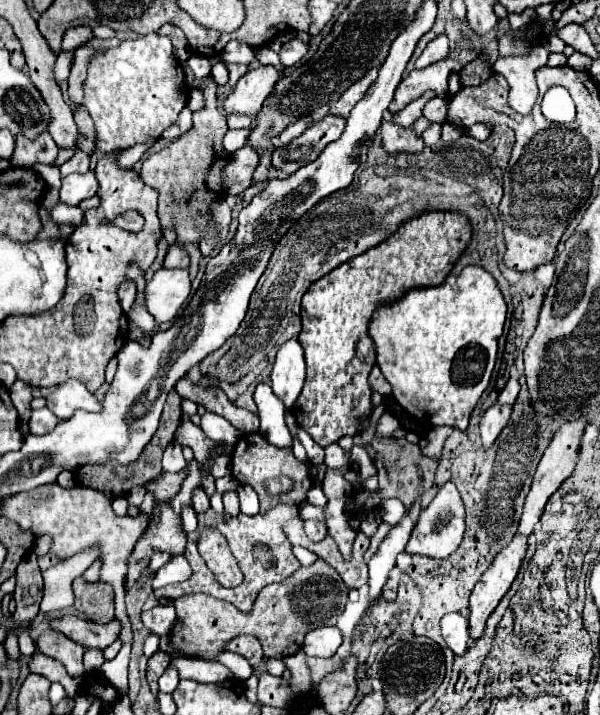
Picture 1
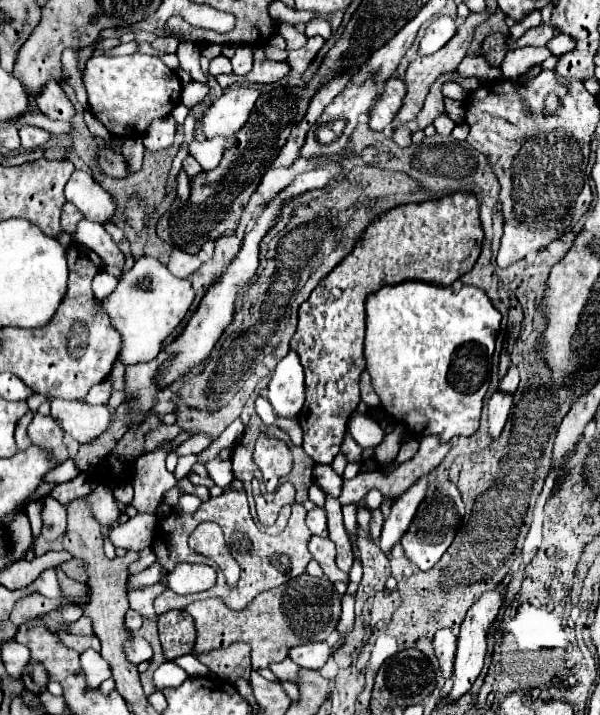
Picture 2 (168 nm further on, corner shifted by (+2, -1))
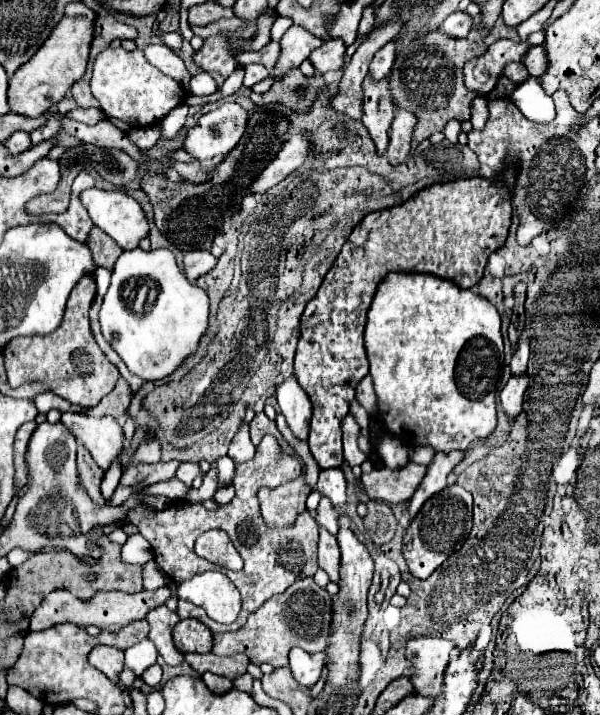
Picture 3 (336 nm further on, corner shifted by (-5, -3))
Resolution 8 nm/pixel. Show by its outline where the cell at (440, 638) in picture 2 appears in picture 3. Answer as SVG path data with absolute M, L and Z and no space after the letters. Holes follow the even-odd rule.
M414 637L406 643L406 659L412 663L410 683L420 695L438 695L454 643L440 637Z

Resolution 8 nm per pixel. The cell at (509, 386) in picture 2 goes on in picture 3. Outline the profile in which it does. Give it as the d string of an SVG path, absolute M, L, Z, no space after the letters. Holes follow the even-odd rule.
M520 337L518 341L518 347L516 347L516 353L512 357L512 363L510 363L510 369L514 375L522 375L526 371L526 363L528 363L528 355L530 355L530 347L528 347L528 339L526 337Z

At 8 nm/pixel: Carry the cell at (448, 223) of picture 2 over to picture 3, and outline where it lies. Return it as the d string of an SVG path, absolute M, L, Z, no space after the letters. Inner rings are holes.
M506 167L502 177L488 181L482 177L470 177L450 183L436 183L430 187L424 187L414 197L410 197L402 205L394 205L382 211L368 213L352 231L348 241L344 243L340 255L336 257L332 269L326 273L316 297L306 305L302 319L300 319L300 341L294 357L294 377L298 385L304 389L308 399L312 401L314 417L310 425L310 451L318 465L322 469L328 467L340 467L342 457L342 429L340 423L344 415L348 413L348 403L354 399L356 385L362 377L368 375L368 359L364 353L364 323L366 323L366 311L372 303L372 297L376 293L378 283L390 273L390 271L402 271L402 273L430 273L448 281L454 281L462 289L474 287L482 275L484 267L488 263L488 257L498 251L510 229L510 217L512 217L512 189L516 181L518 169Z

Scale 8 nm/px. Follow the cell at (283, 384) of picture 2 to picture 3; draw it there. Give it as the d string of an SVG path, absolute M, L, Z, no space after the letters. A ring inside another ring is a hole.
M288 377L278 389L276 399L282 415L286 417L286 423L294 437L306 441L310 431L310 419L312 419L312 407L306 399L306 393L302 387L298 387L298 381L294 377Z

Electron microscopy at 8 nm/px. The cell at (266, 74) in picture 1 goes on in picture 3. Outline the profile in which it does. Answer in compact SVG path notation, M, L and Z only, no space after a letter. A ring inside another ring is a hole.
M222 103L220 107L202 115L198 119L198 123L186 131L186 139L182 143L182 149L186 153L190 153L192 159L196 159L196 161L206 161L206 159L212 159L214 155L220 155L220 153L226 155L238 145L240 137L246 131L246 123L248 123L248 113L238 103Z

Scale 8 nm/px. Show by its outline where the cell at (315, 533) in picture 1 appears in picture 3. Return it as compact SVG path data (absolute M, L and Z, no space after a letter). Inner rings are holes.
M322 497L322 499L320 499L320 505L318 505L318 509L316 509L316 521L318 521L322 527L326 527L332 535L336 535L336 533L338 533L338 517L340 517L340 513L338 513L338 509L332 505L332 501L330 501L328 497Z

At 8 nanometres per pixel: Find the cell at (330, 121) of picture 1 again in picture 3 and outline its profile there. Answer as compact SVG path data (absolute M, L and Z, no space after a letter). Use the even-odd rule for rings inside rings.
M390 41L374 55L374 59L370 63L370 75L374 75L374 79L382 79L382 77L390 75L390 69L394 63L394 53L396 53L396 41Z

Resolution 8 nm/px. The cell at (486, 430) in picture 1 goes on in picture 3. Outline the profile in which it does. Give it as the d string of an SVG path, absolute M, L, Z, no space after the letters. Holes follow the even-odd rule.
M524 373L524 375L512 375L500 393L502 407L512 419L522 411L526 389L528 389L528 375Z

